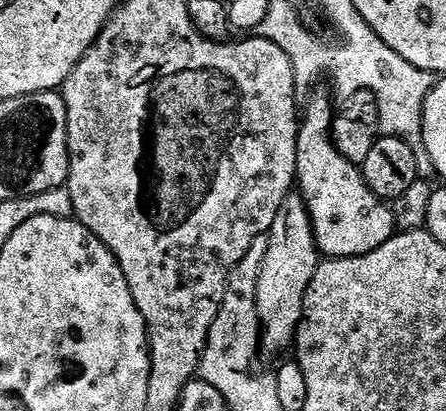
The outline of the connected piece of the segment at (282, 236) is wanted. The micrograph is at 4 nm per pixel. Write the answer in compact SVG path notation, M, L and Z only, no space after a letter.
M297 193L284 196L276 221L265 236L264 263L256 281L256 313L260 328L260 351L264 356L278 355L295 346L302 320L304 297L320 262L320 252L312 229L306 202Z

